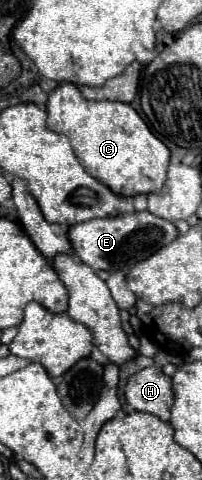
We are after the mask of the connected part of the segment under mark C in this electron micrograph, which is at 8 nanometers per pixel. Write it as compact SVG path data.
M61 82L49 94L47 128L69 136L77 158L89 174L121 194L161 190L167 178L170 151L151 132L132 106L119 100L87 100L73 82Z

